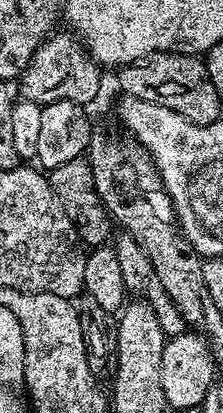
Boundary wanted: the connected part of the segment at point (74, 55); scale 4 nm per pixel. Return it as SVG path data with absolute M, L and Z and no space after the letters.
M68 30L59 31L50 34L49 38L31 57L25 72L19 76L20 98L42 105L55 101L71 101L89 105L89 102L101 91L102 68L94 61L89 53L89 48L76 34L70 33Z

